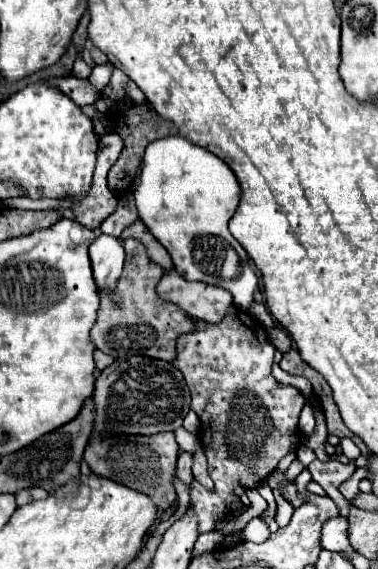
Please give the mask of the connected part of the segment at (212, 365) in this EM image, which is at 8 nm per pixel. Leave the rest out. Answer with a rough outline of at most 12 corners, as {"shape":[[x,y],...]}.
{"shape":[[239,308],[197,320],[173,364],[215,482],[193,482],[199,532],[235,486],[299,444],[305,398]]}

